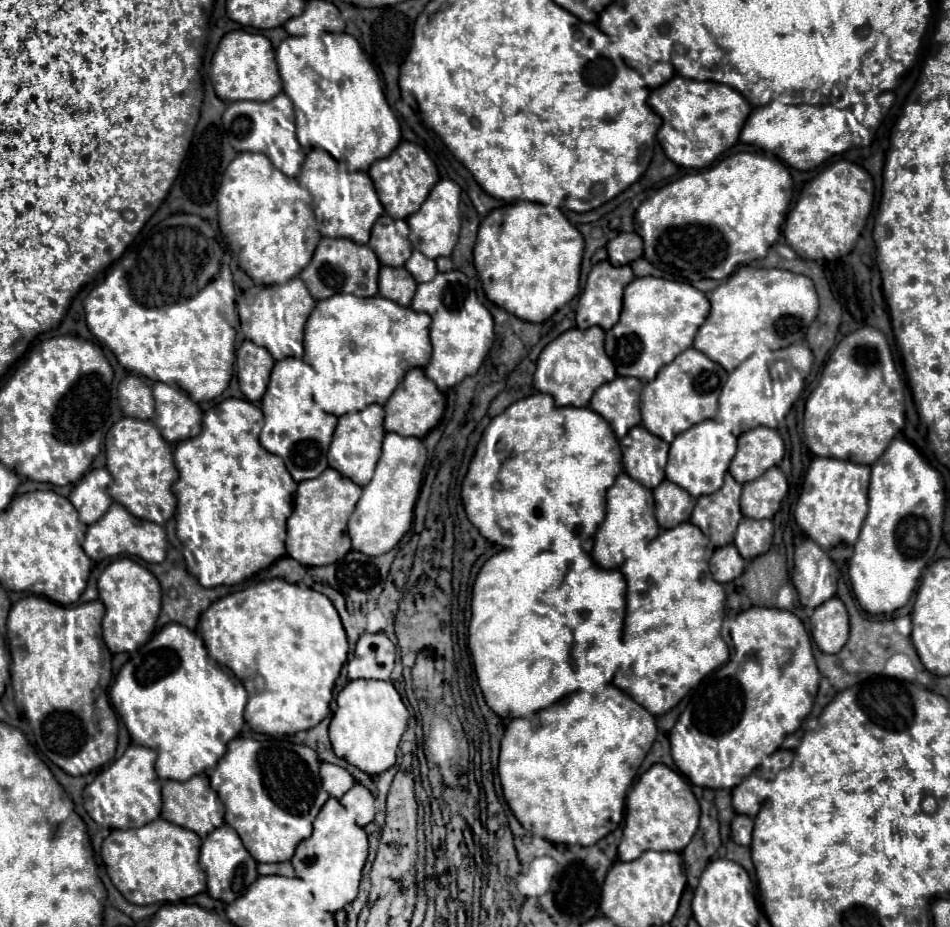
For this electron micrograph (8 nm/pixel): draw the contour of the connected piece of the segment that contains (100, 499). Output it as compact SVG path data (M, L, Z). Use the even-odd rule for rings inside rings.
M93 469L89 471L71 491L69 501L79 513L79 521L85 525L95 523L113 503L111 495L107 493L109 485L113 483L111 473L103 469Z

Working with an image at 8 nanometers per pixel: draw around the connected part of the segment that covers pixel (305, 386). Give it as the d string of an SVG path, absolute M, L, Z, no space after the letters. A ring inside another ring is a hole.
M303 356L289 357L275 363L267 393L261 399L265 425L259 441L269 453L275 453L285 461L291 477L297 483L305 479L315 479L327 469L327 451L337 423L335 415L321 411L315 403L313 391L317 387L317 381L317 371L305 363Z

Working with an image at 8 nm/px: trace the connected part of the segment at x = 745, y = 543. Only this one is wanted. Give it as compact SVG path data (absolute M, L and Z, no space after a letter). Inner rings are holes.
M743 519L735 533L735 547L743 559L753 559L769 551L773 539L773 523L769 519Z

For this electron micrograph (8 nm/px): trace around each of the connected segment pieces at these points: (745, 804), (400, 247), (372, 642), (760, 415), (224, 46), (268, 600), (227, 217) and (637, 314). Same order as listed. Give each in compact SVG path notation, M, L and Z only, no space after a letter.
M757 773L749 775L741 785L733 789L733 809L737 813L749 815L751 819L759 813L763 799L767 799L767 781Z
M381 215L371 231L369 247L375 251L381 265L403 267L411 257L410 229L406 220L391 219L389 215Z
M365 633L357 641L355 657L347 663L349 680L383 679L387 681L395 663L395 645L385 633Z
M761 345L729 375L719 397L717 421L731 425L731 431L735 435L741 435L751 427L761 427L761 425L777 427L789 413L795 399L799 397L812 363L813 353L805 345L791 345L789 349L779 349L779 351Z
M243 29L227 33L211 59L209 77L217 97L223 101L267 101L281 93L275 51L271 41L261 33L247 33Z
M267 579L211 603L211 607L203 611L197 631L209 657L229 667L239 679L243 679L243 683L255 675L265 679L265 691L249 695L245 705L245 721L253 731L273 737L295 735L297 731L315 727L329 715L329 703L333 699L331 689L343 663L347 661L349 643L335 605L323 593L285 579Z
M239 153L223 173L215 201L223 241L235 251L239 267L255 283L285 283L307 267L321 239L313 215L313 197L296 178L275 169L267 155Z
M637 277L625 287L623 313L615 327L605 333L605 351L617 367L617 375L655 379L657 371L671 363L675 355L693 345L697 329L709 315L709 299L689 283L661 277Z

